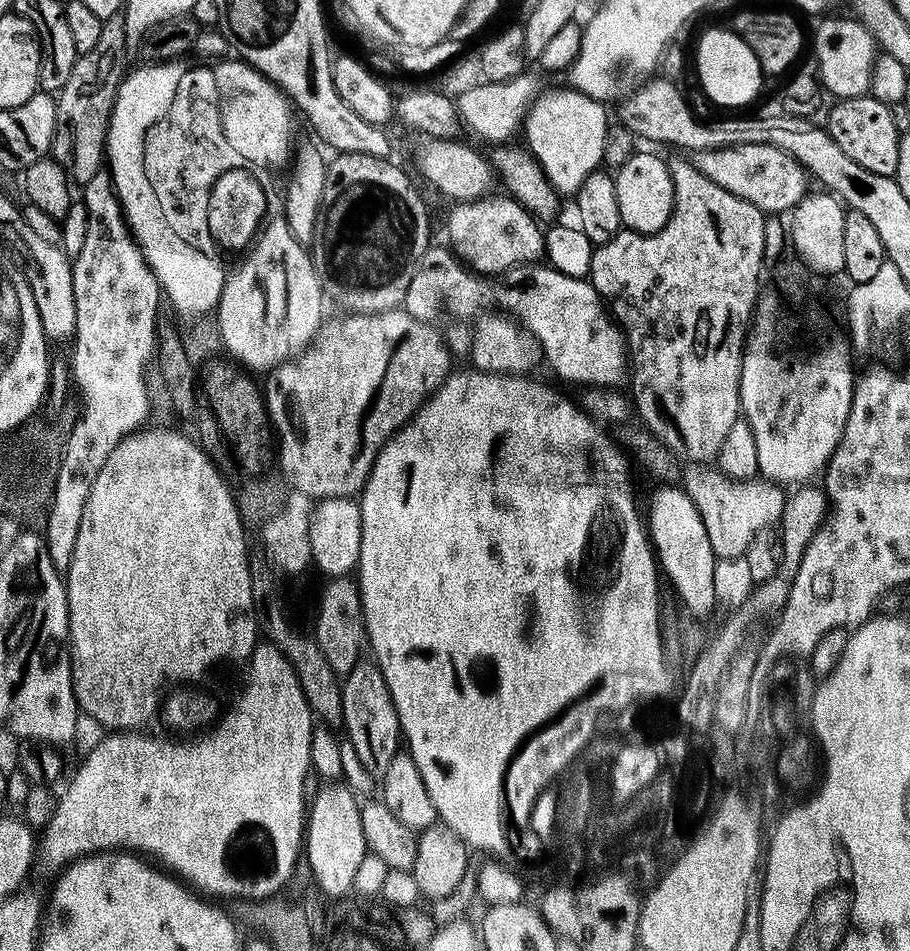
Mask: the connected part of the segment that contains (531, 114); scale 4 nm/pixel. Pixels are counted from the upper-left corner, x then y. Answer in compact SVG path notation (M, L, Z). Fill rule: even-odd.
M564 86L561 92L541 91L528 107L528 115L524 117L522 125L522 136L528 139L528 151L536 157L540 169L557 193L575 194L585 178L601 167L602 142L610 123L610 117L604 113L604 108L601 101L592 100L568 86Z

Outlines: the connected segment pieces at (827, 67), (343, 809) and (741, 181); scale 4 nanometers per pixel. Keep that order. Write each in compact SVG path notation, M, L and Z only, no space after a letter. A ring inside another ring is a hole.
M851 15L832 16L821 19L816 28L816 33L810 36L810 52L814 57L816 71L825 93L828 92L836 100L846 98L858 98L869 95L871 86L871 74L874 70L878 45L876 39L862 26L859 20Z
M324 786L324 789L313 800L311 797L310 811L306 816L306 860L308 856L308 864L312 867L310 869L311 875L314 877L320 891L325 896L333 898L343 897L345 895L343 892L351 893L353 891L354 876L365 853L366 845L362 834L362 818L360 817L360 804L357 797L347 786Z
M735 144L729 148L707 148L705 152L695 153L694 163L706 178L718 182L722 190L730 190L730 194L758 206L765 214L787 213L810 188L807 171L790 154L778 150L778 146Z

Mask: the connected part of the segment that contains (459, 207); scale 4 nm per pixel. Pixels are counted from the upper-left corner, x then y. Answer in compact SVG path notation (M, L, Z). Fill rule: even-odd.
M507 194L496 195L457 203L448 216L447 243L451 251L469 269L485 278L499 277L496 275L507 268L508 272L531 265L545 255L545 233L541 225L517 200Z

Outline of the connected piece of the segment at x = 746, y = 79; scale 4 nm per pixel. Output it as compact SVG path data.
M727 27L712 28L701 34L700 45L696 48L696 72L705 94L724 108L740 108L760 92L762 73L758 58L754 58L754 50Z

